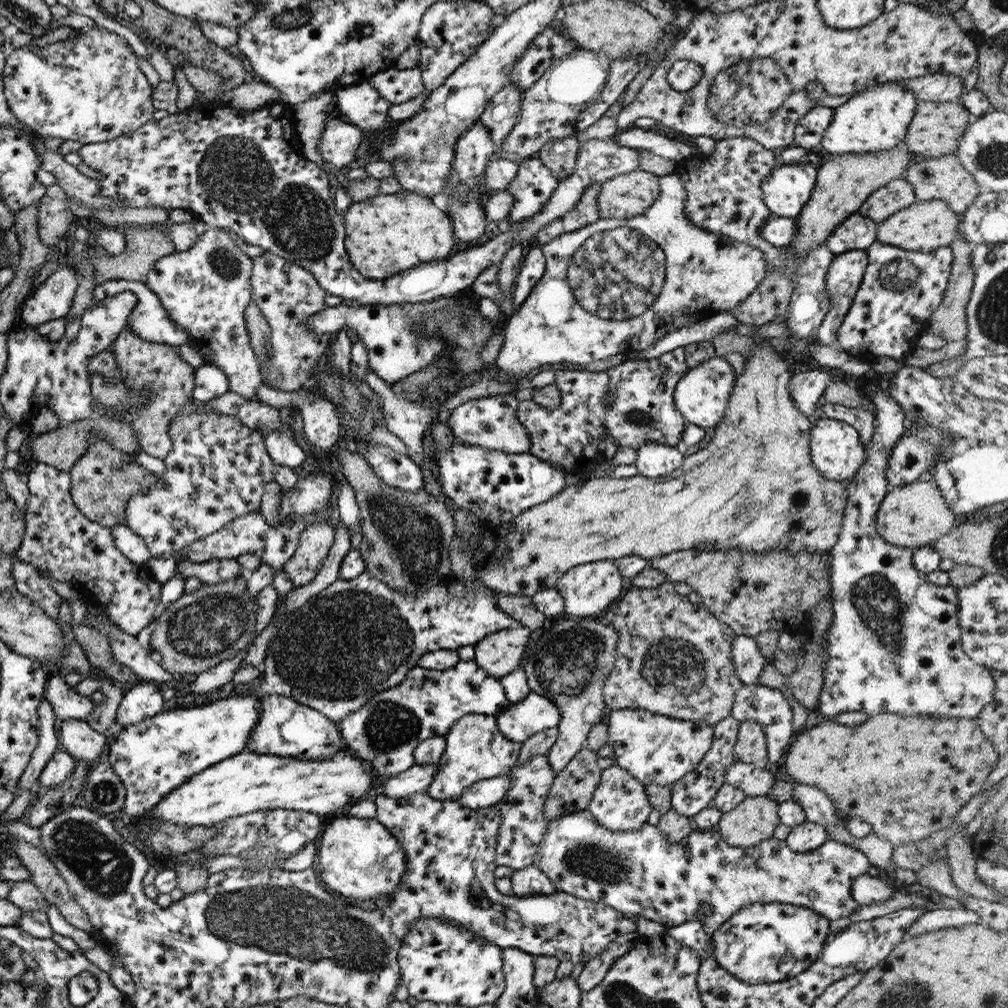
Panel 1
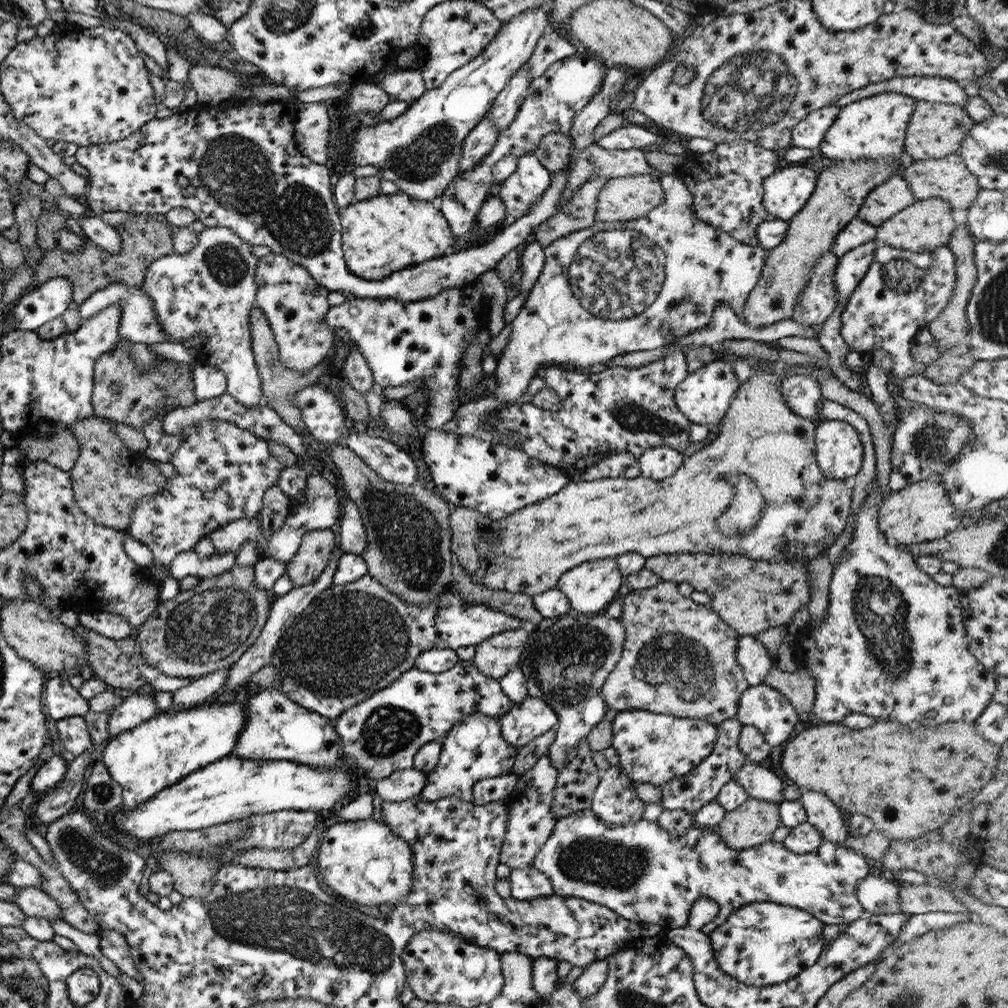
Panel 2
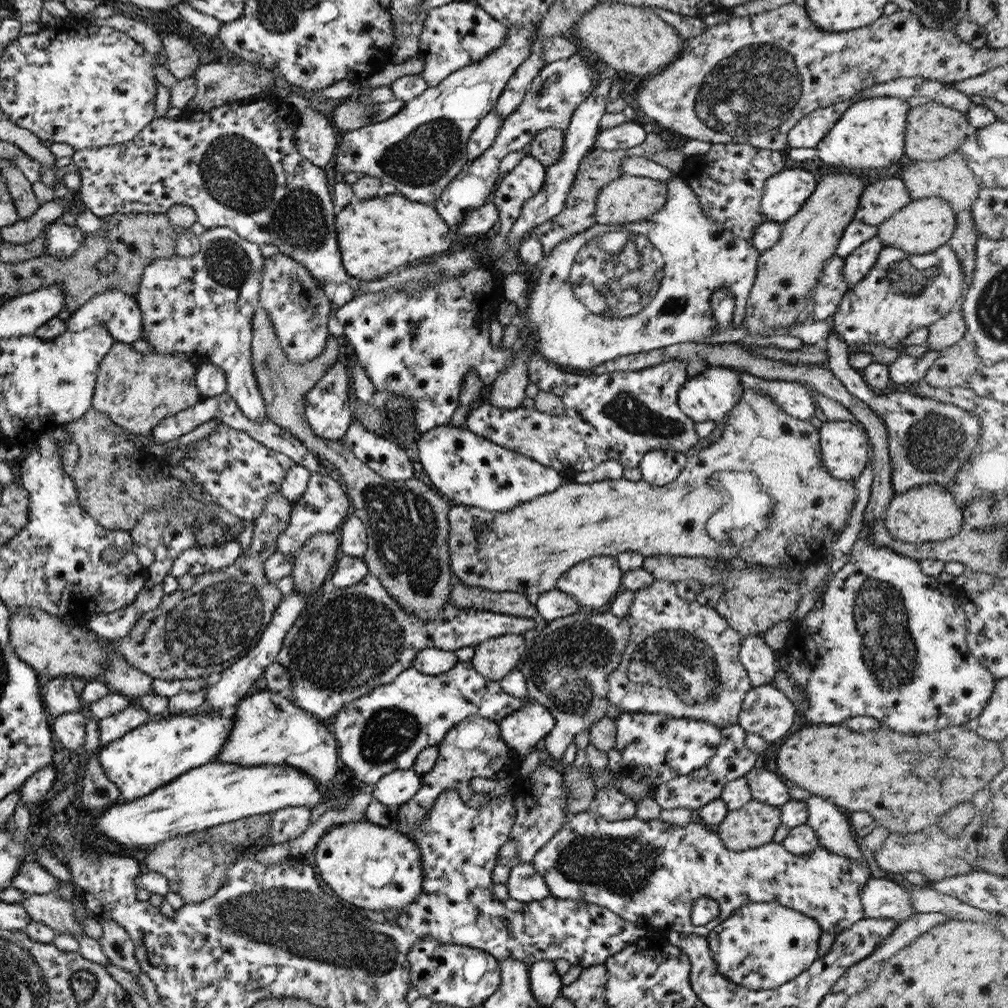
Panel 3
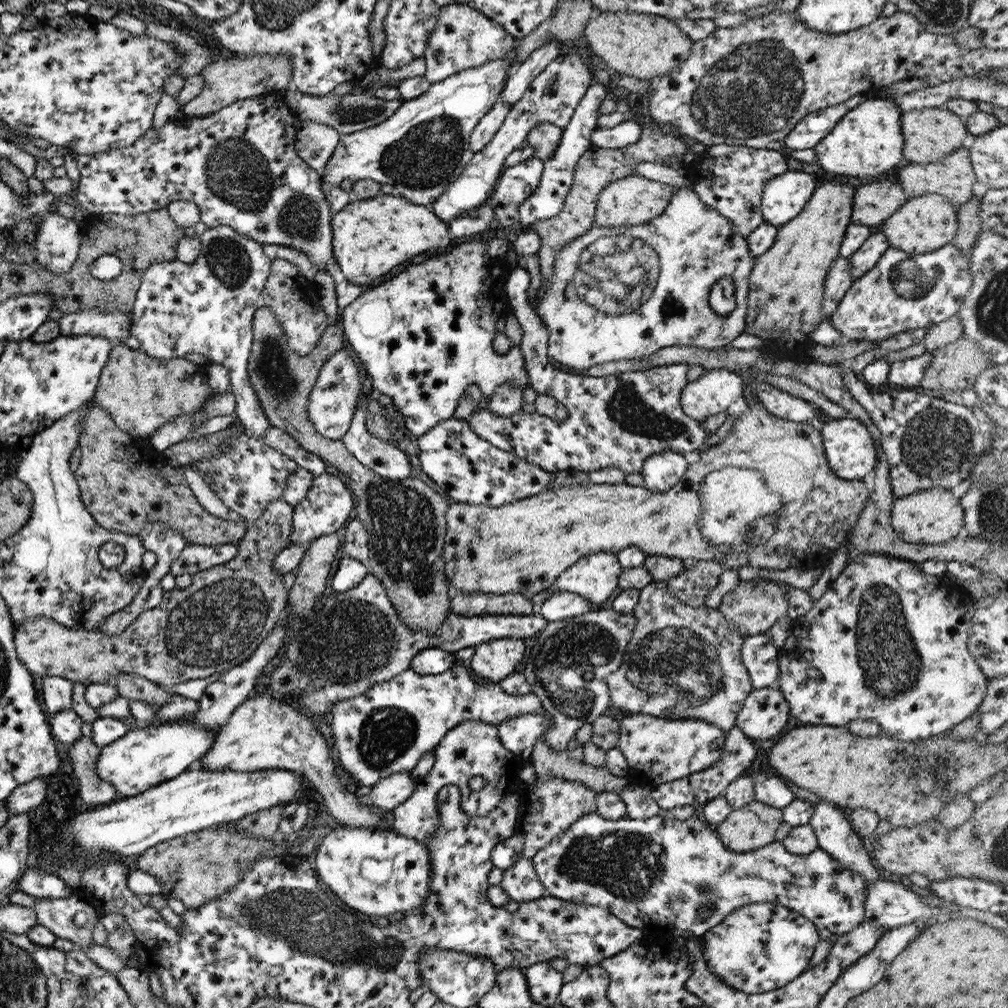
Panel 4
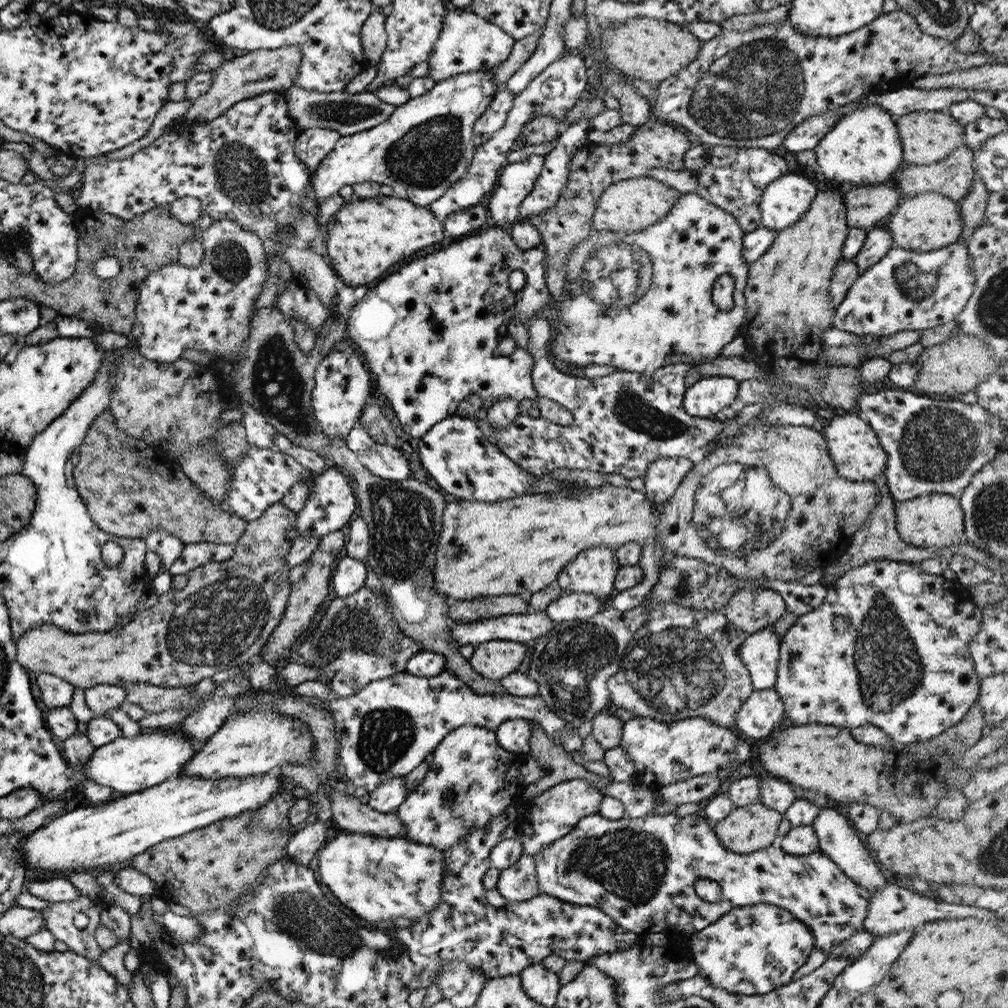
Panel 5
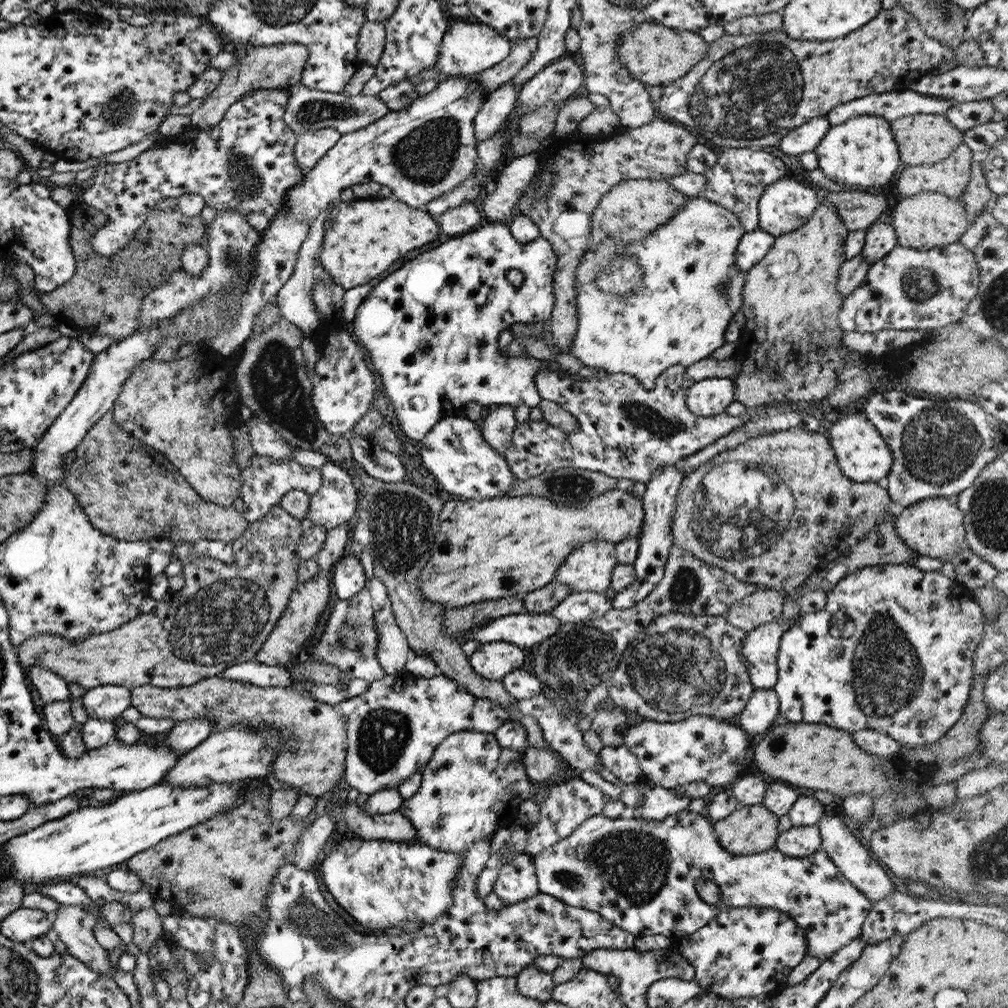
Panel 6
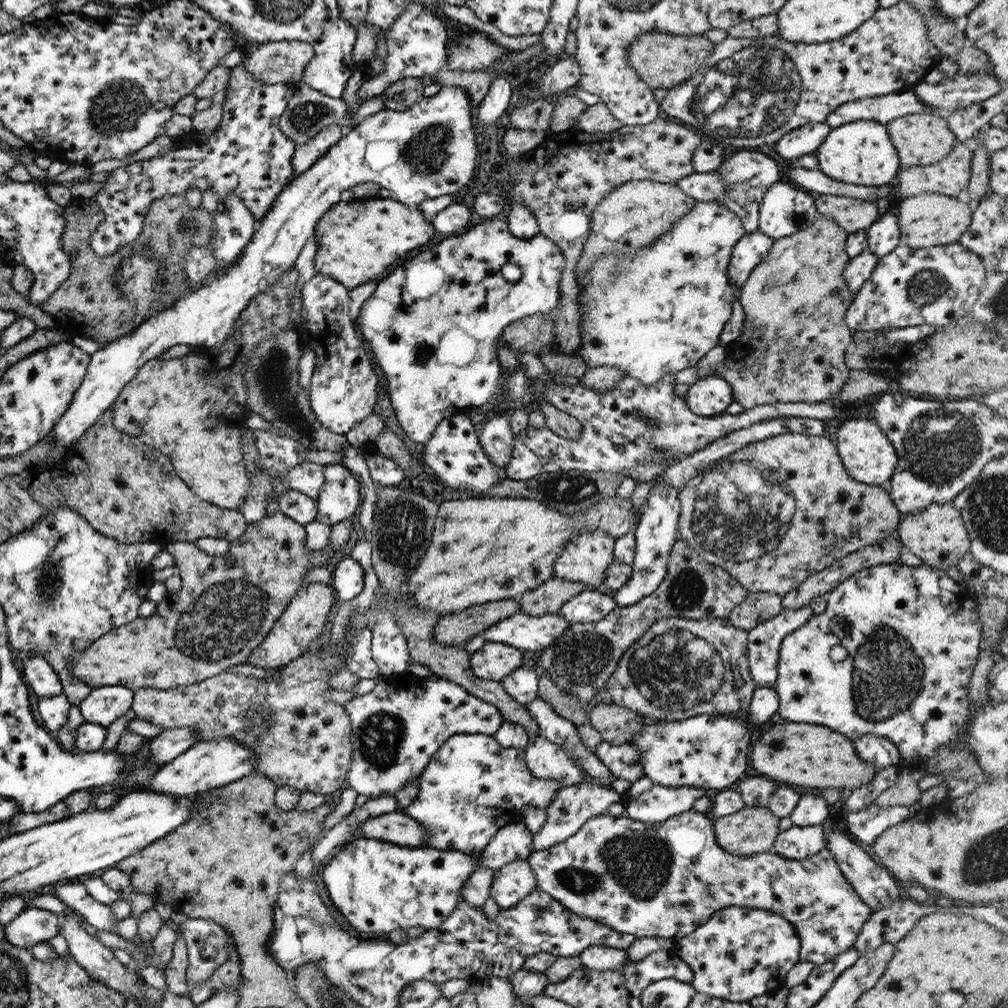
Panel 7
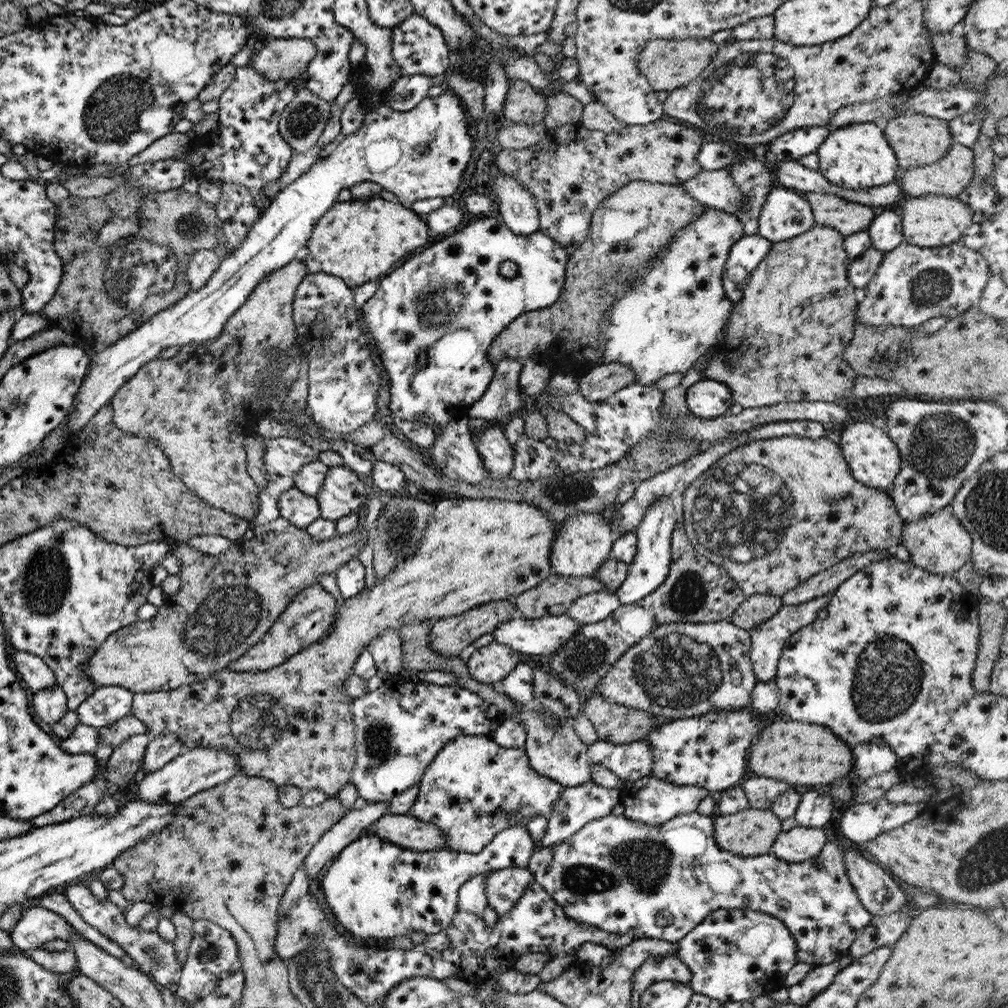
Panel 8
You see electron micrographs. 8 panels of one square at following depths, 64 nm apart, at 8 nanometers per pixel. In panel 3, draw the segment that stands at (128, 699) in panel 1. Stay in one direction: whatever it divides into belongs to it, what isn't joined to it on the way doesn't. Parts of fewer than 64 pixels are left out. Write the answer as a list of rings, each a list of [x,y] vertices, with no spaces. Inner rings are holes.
[[[131,702],[127,703],[127,707],[123,708],[122,711],[97,720],[97,725],[99,725],[99,747],[104,747],[107,743],[129,731],[129,729],[147,721],[147,711],[144,708],[137,708]]]

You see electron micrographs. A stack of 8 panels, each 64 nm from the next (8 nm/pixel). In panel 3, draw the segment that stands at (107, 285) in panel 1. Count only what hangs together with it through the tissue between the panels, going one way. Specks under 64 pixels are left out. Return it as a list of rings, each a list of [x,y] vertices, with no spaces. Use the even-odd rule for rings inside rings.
[[[107,290],[87,300],[77,310],[71,312],[71,316],[65,320],[65,330],[79,331],[87,329],[87,327],[95,325],[95,323],[101,323],[115,341],[130,344],[135,340],[143,340],[141,309],[137,305],[137,299],[135,299],[135,295],[128,296],[121,290]]]

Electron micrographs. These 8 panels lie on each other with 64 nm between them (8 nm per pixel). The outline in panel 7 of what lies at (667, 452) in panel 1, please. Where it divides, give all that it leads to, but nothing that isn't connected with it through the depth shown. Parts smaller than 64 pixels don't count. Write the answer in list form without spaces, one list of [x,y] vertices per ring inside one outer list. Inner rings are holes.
[[[656,482],[650,488],[644,502],[639,509],[636,526],[633,529],[635,539],[635,551],[632,559],[631,576],[627,582],[618,588],[612,598],[615,607],[631,606],[640,601],[644,596],[650,595],[663,581],[667,574],[667,562],[673,540],[676,538],[676,529],[680,505],[678,502],[678,491],[671,484]]]

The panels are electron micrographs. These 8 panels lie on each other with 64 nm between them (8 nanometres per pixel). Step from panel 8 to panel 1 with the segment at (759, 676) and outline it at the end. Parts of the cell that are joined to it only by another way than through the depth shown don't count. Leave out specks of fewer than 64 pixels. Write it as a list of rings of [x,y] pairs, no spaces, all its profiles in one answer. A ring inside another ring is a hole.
[[[735,635],[731,639],[729,660],[743,685],[758,683],[761,669],[769,664],[769,660],[761,656],[754,638],[744,635]]]

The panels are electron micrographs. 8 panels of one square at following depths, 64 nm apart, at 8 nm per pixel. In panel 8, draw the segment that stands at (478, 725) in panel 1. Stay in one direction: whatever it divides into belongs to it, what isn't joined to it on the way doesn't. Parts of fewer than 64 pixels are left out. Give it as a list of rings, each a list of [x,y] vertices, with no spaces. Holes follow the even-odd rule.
[[[459,735],[449,739],[437,751],[433,761],[423,771],[417,788],[417,798],[409,809],[409,815],[437,826],[445,836],[445,846],[449,851],[477,854],[497,832],[513,825],[525,826],[534,815],[547,818],[563,786],[531,770],[523,748],[503,748],[486,735]]]

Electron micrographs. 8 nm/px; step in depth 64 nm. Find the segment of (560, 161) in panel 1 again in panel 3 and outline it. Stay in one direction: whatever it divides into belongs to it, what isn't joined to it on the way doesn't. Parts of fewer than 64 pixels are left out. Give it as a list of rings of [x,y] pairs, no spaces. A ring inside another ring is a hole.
[[[545,128],[533,134],[534,140],[527,147],[528,155],[537,159],[544,167],[561,159],[564,150],[564,131]]]

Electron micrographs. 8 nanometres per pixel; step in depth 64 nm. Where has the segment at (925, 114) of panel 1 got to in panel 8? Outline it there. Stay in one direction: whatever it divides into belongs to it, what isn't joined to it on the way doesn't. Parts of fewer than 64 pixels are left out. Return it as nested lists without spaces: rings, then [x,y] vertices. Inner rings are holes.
[[[899,114],[882,124],[882,131],[885,141],[893,150],[898,166],[904,169],[937,162],[953,144],[948,122],[927,115]]]

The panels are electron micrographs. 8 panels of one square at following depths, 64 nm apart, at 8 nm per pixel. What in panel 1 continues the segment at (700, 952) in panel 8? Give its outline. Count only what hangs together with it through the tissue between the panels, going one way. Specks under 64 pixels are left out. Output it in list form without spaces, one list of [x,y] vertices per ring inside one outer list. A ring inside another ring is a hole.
[[[755,902],[734,912],[713,934],[713,956],[728,974],[747,984],[770,984],[800,974],[821,952],[830,935],[829,919],[809,907]]]

